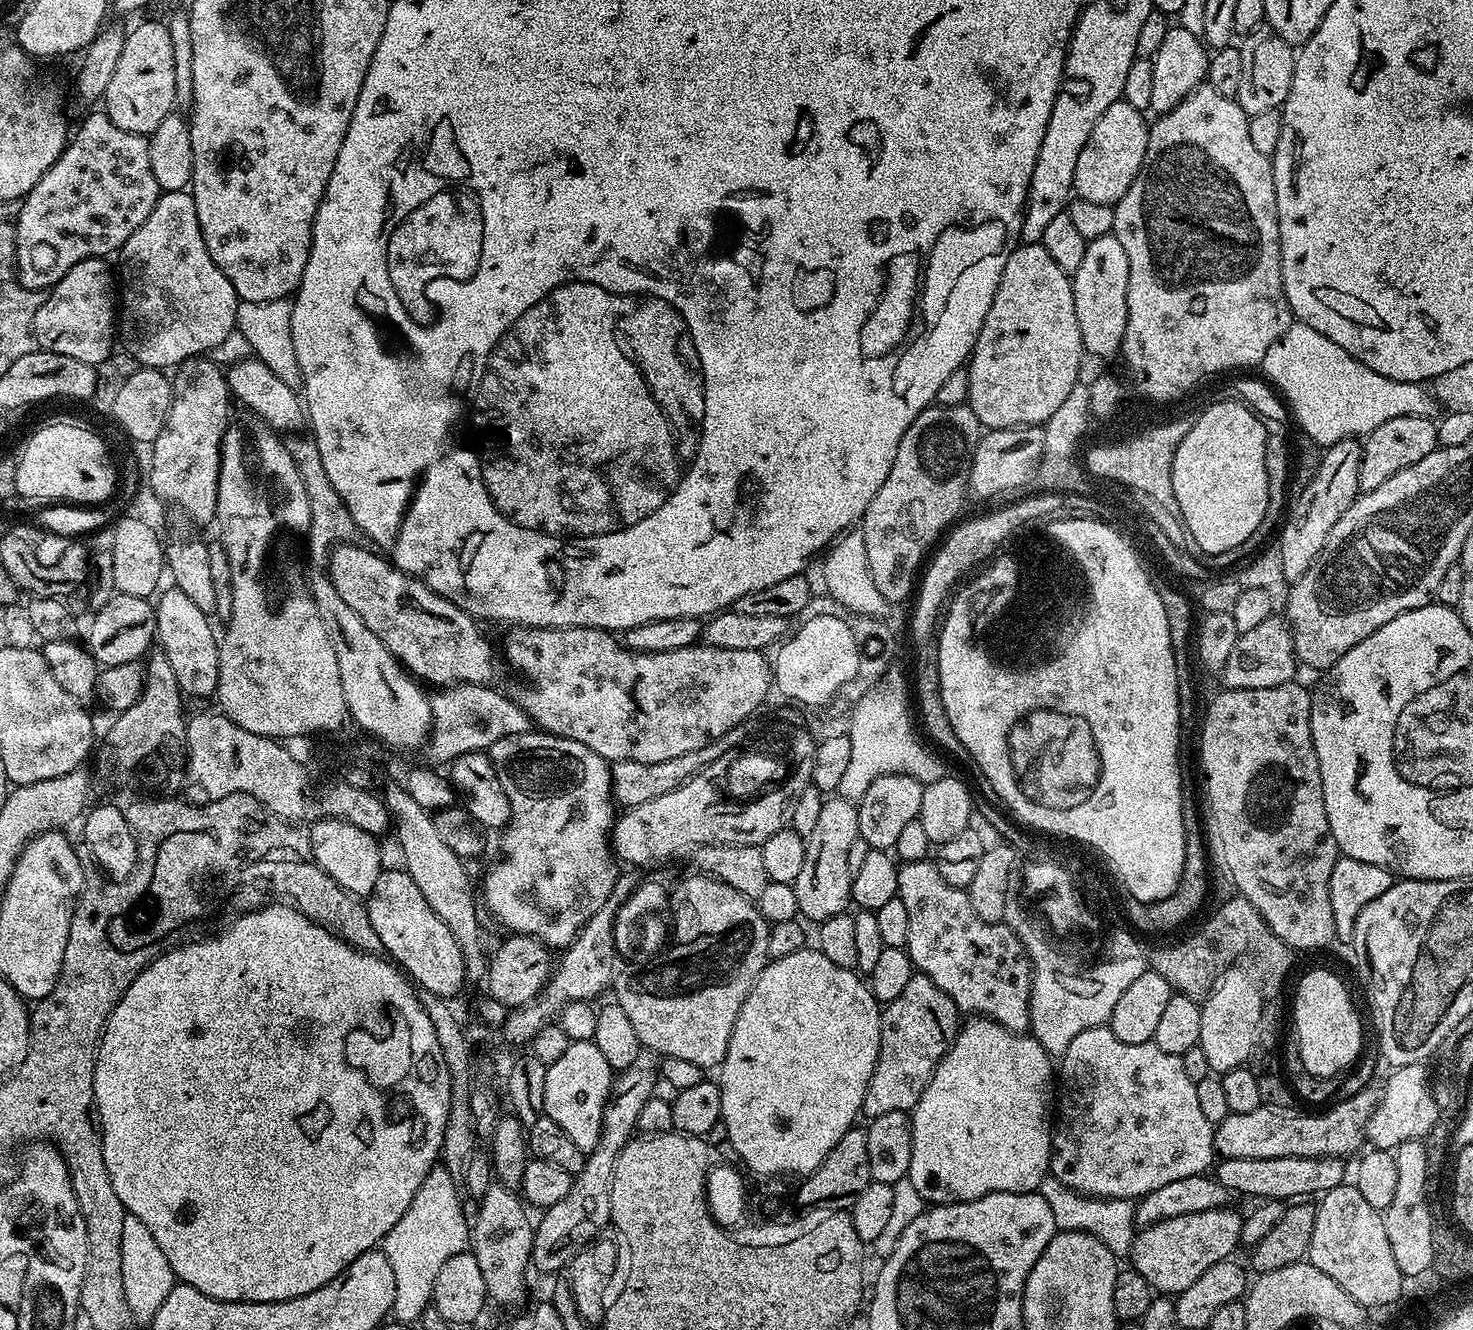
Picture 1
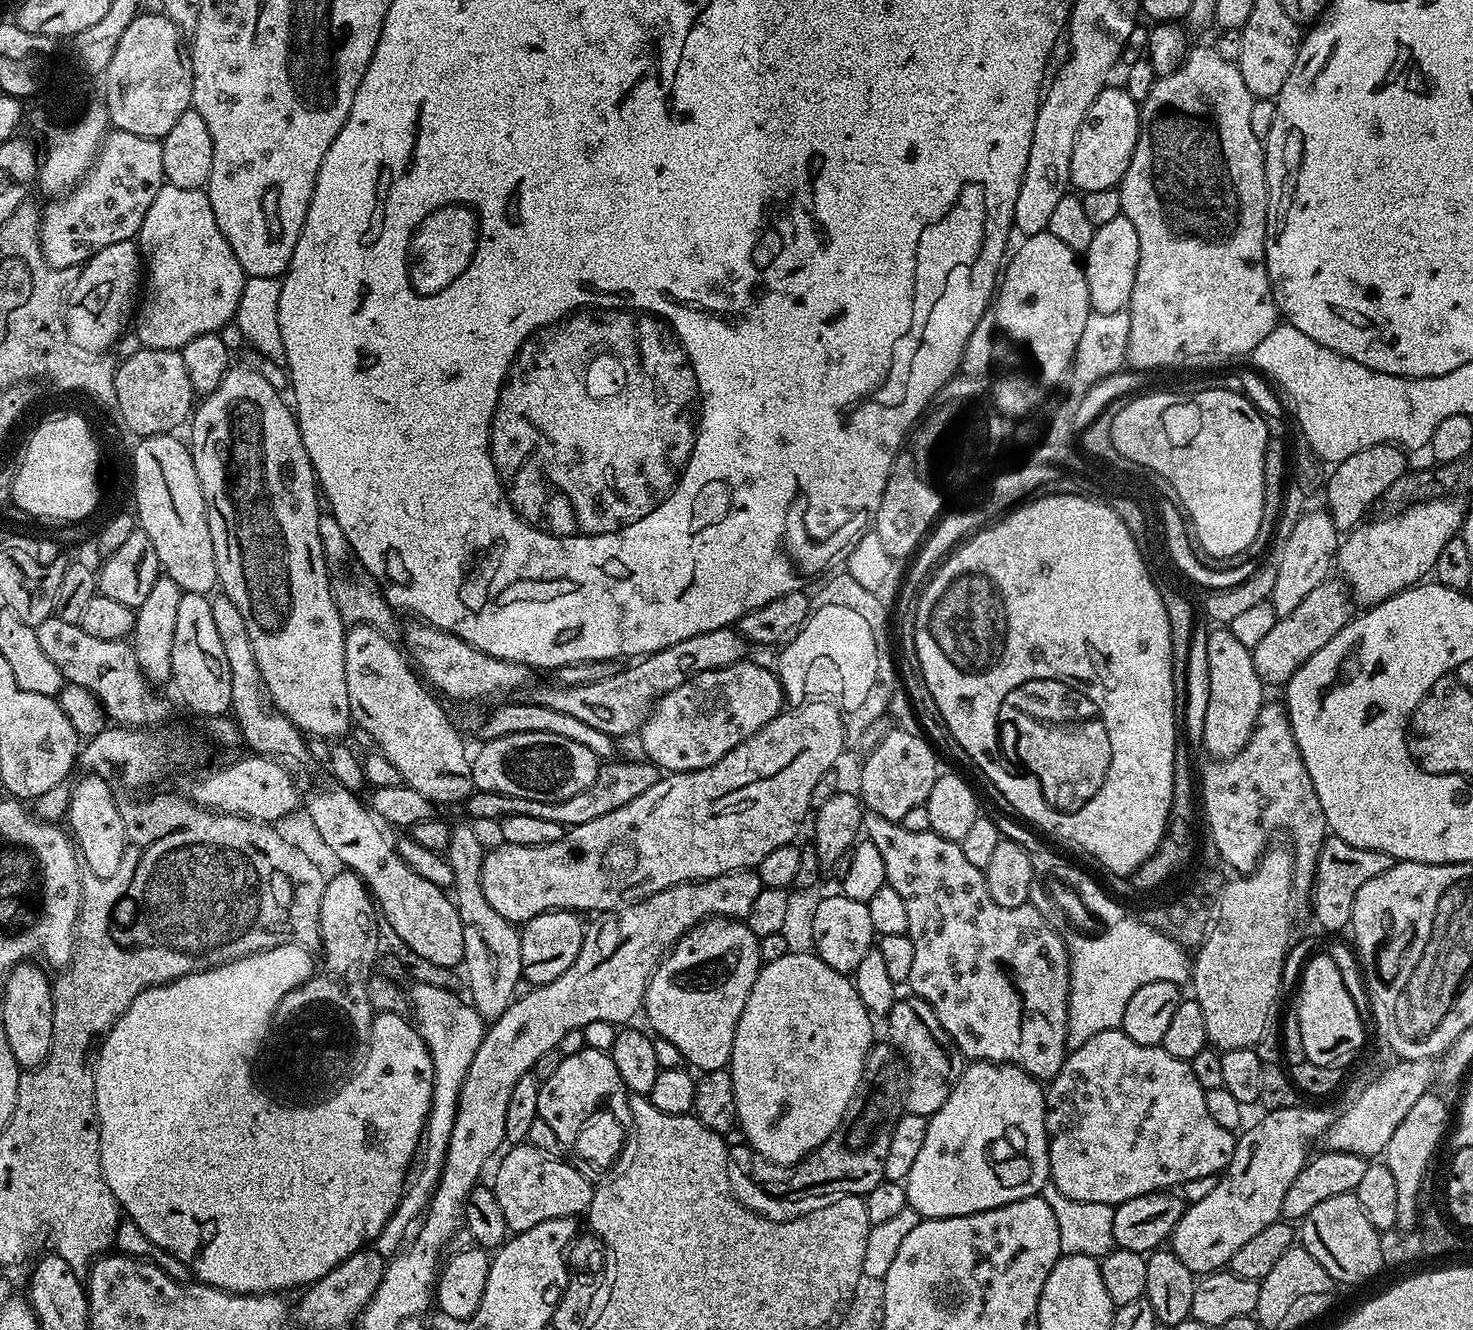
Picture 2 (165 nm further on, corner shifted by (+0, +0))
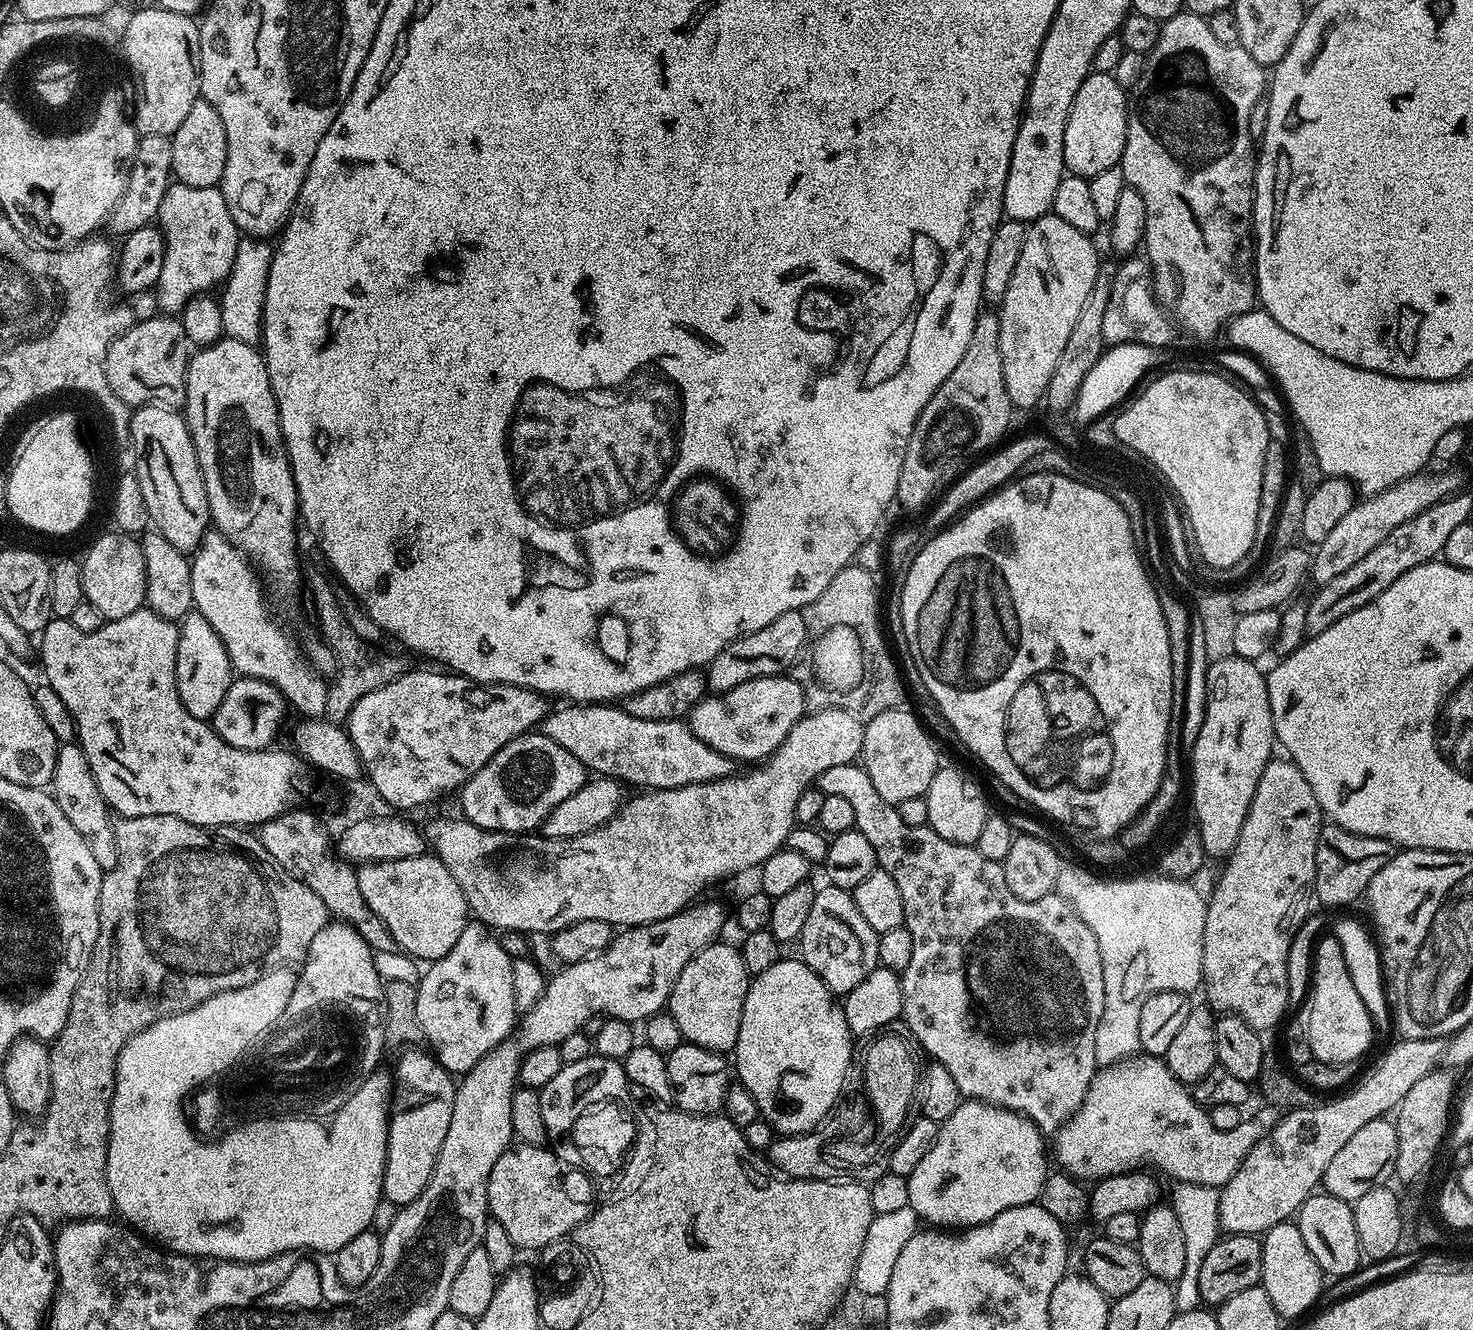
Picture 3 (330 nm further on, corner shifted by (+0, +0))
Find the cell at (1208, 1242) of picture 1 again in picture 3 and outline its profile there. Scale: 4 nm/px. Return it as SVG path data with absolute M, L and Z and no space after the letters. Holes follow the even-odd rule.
M1400 1038L1397 1041L1377 1058L1376 1065L1365 1076L1363 1073L1343 1094L1325 1099L1328 1100L1325 1104L1324 1101L1318 1102L1312 1108L1285 1111L1277 1119L1276 1125L1255 1144L1250 1154L1246 1154L1234 1178L1219 1189L1220 1226L1225 1233L1256 1236L1291 1221L1303 1203L1321 1187L1326 1166L1330 1166L1334 1154L1346 1146L1348 1139L1362 1130L1366 1122L1387 1117L1399 1108L1402 1098L1406 1098L1413 1085L1436 1070L1445 1059L1443 1039Z

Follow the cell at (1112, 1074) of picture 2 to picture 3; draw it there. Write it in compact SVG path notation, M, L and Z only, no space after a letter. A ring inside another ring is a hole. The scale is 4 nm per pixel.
M1147 1054L1129 1056L1116 1064L1103 1065L1097 1071L1086 1090L1086 1098L1082 1098L1082 1106L1078 1106L1075 1114L1054 1133L1056 1160L1060 1163L1057 1165L1080 1182L1097 1182L1111 1175L1148 1169L1165 1172L1173 1176L1173 1181L1182 1184L1201 1184L1219 1190L1234 1178L1246 1154L1250 1154L1255 1144L1276 1125L1277 1109L1271 1106L1261 1109L1257 1116L1241 1119L1234 1130L1218 1130L1214 1122L1210 1122L1208 1109L1192 1097L1189 1085L1170 1074L1161 1057Z

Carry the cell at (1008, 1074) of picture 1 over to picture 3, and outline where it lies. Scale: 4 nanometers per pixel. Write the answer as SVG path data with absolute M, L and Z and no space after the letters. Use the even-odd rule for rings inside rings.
M965 1099L940 1124L934 1146L914 1166L909 1174L910 1202L912 1208L925 1225L935 1226L940 1230L963 1230L976 1224L990 1222L1002 1210L1010 1210L1014 1206L1035 1204L1039 1201L1044 1179L1050 1174L1048 1160L1044 1157L1045 1137L1037 1131L1027 1116L1011 1112L1009 1108L999 1108L981 1100Z

